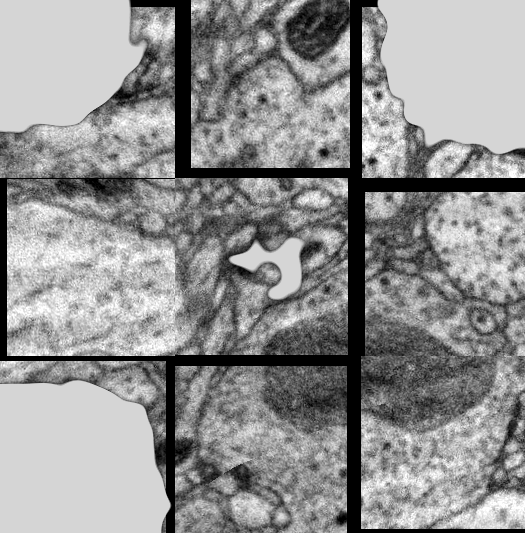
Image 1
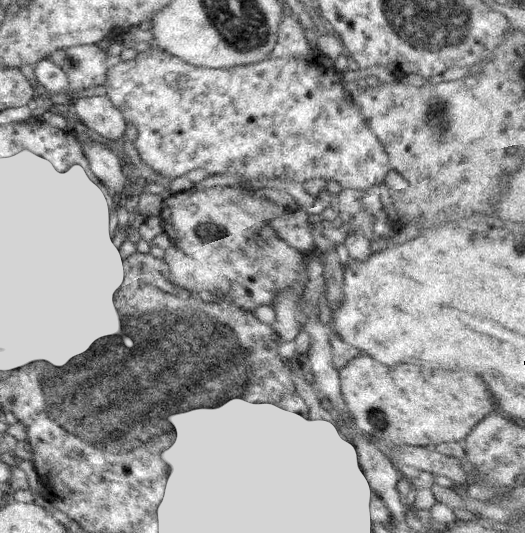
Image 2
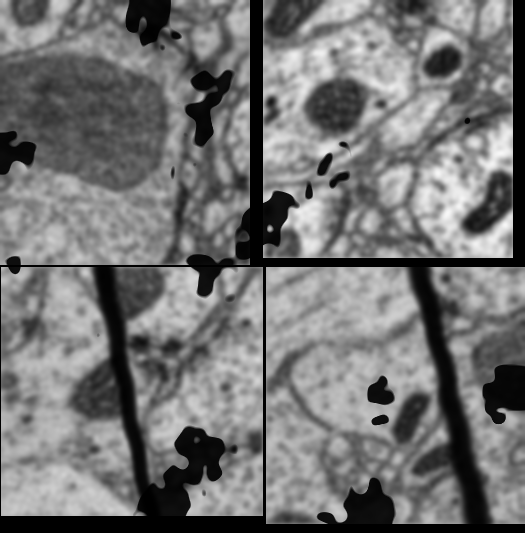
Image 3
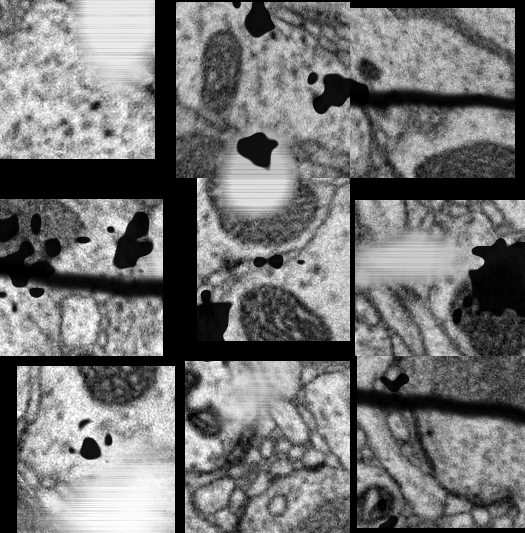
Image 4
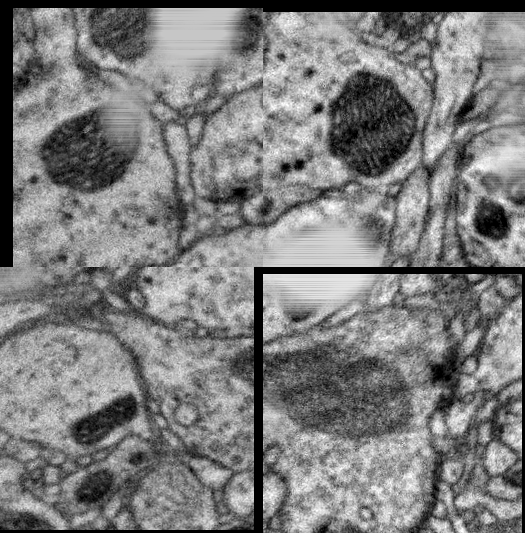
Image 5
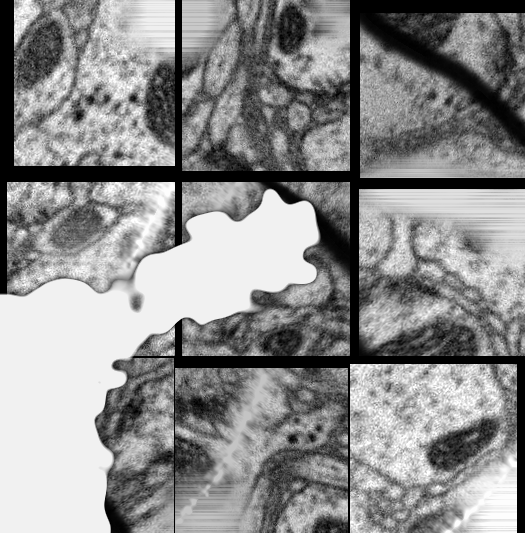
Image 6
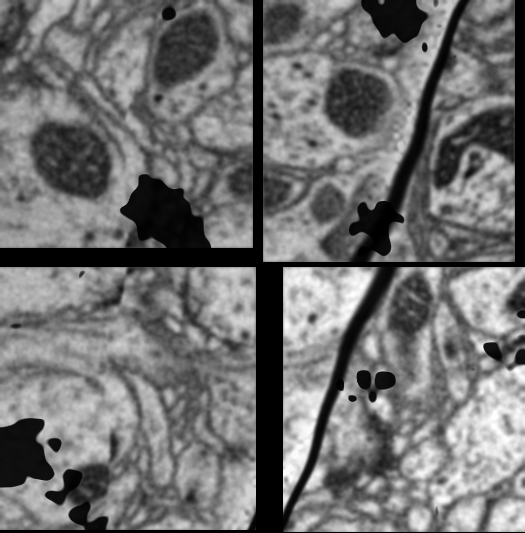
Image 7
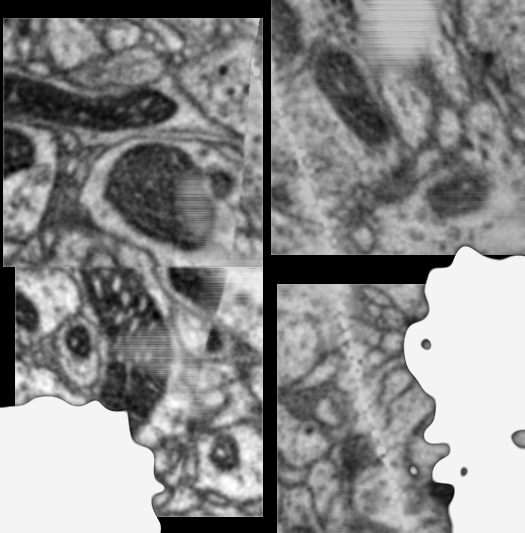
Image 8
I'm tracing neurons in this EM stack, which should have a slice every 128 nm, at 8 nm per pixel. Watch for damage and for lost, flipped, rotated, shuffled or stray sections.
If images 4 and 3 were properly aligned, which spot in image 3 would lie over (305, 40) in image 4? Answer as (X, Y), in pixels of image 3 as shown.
(232, 469)

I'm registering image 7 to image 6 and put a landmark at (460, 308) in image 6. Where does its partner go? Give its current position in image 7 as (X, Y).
(94, 102)

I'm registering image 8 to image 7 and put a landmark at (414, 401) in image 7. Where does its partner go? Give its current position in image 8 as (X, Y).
(135, 398)

